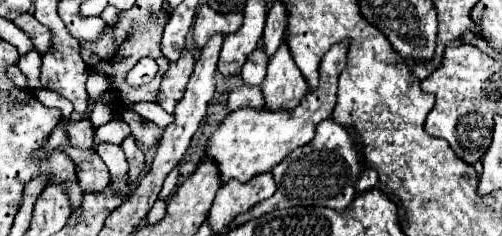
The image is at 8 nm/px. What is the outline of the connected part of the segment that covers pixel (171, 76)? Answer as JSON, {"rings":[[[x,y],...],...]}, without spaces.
{"rings":[[[184,48],[180,60],[176,60],[176,64],[170,64],[168,72],[162,78],[162,86],[160,86],[160,94],[158,94],[158,104],[166,110],[166,112],[174,112],[176,104],[180,102],[186,82],[192,74],[192,58],[194,58],[194,50]]]}

